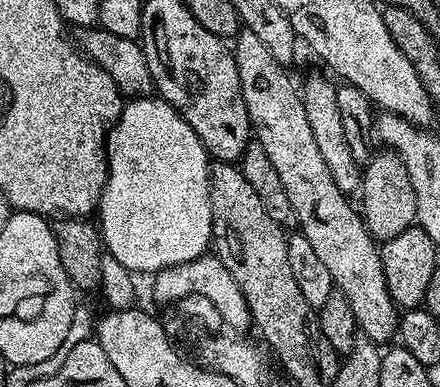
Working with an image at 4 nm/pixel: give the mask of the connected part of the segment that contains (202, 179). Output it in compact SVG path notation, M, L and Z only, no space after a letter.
M159 97L129 98L125 102L122 113L116 118L115 125L108 132L106 150L108 153L108 176L98 208L98 216L100 215L98 230L107 254L117 258L131 273L165 271L168 267L177 267L183 263L189 263L197 259L199 255L205 254L212 243L212 210L210 209L210 177L208 176L210 156L208 150L202 145L198 133L194 133L194 129L190 129L188 122L165 99Z

